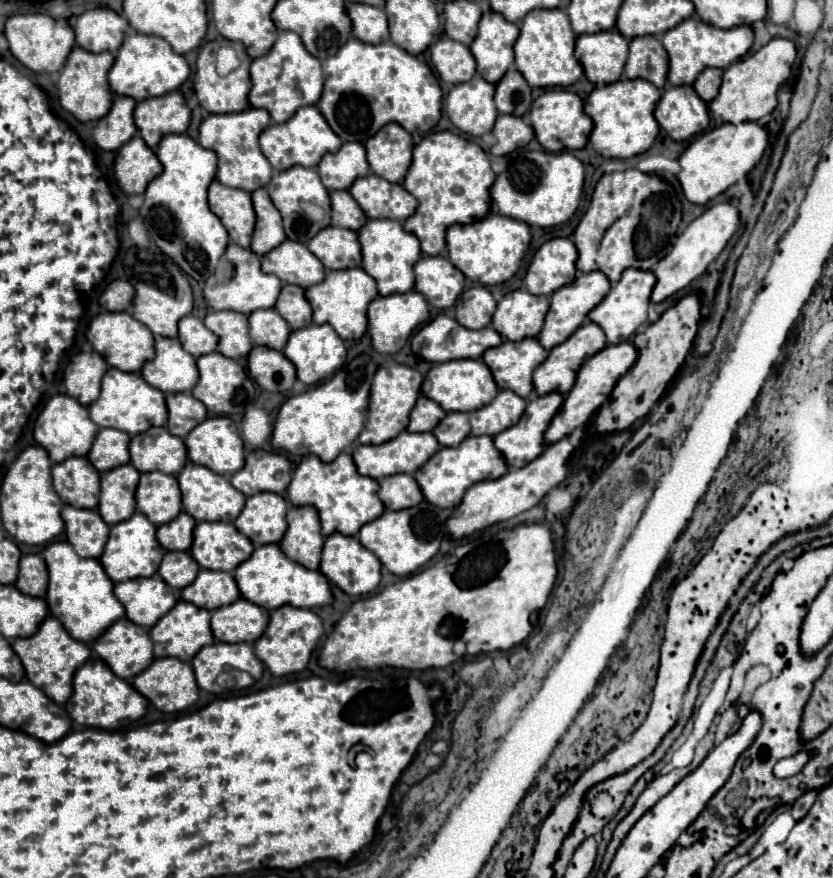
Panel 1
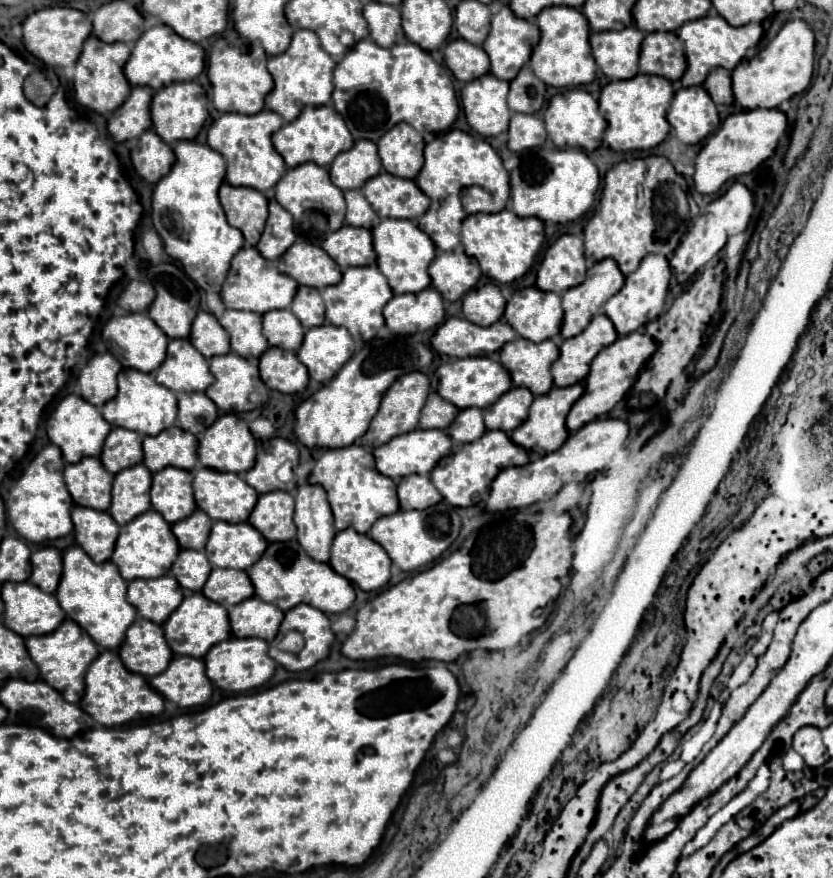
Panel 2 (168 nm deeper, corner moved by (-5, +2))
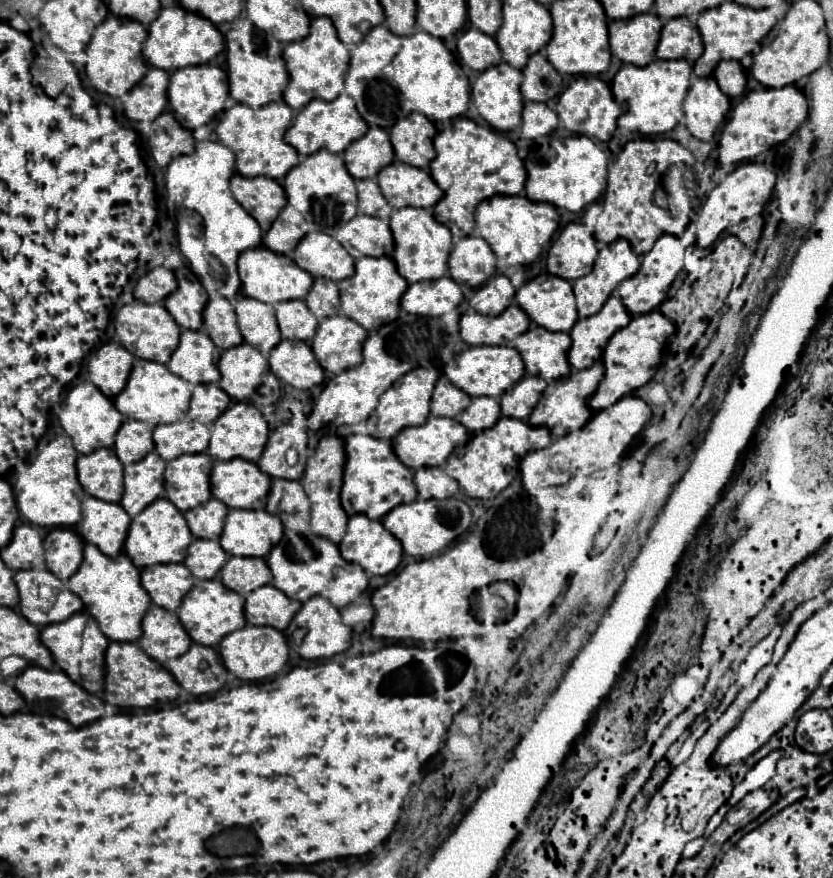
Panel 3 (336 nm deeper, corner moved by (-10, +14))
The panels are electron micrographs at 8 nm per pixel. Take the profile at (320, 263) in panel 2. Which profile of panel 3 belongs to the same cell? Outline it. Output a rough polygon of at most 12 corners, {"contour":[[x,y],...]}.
{"contour":[[307,232],[291,252],[311,276],[341,280],[353,258],[323,232]]}

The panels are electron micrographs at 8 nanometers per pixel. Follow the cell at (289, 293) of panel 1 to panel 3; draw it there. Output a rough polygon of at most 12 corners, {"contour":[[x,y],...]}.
{"contour":[[315,278],[303,300],[317,320],[335,314],[337,282]]}

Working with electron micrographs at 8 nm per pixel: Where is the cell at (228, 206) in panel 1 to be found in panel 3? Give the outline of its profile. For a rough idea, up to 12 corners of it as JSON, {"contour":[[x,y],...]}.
{"contour":[[233,174],[229,190],[269,230],[287,202],[273,178]]}

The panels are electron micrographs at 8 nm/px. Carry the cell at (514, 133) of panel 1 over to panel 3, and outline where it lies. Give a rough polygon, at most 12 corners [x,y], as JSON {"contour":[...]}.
{"contour":[[525,102],[521,136],[539,138],[559,124],[543,102]]}

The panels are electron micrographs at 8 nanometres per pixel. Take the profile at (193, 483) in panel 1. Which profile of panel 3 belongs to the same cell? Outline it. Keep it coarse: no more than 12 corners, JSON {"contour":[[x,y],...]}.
{"contour":[[243,458],[215,462],[209,492],[263,508],[271,478]]}

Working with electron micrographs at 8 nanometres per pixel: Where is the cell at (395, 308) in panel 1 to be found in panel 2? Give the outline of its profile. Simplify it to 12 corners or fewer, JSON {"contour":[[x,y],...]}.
{"contour":[[432,286],[398,294],[384,308],[394,334],[444,322],[444,298]]}

